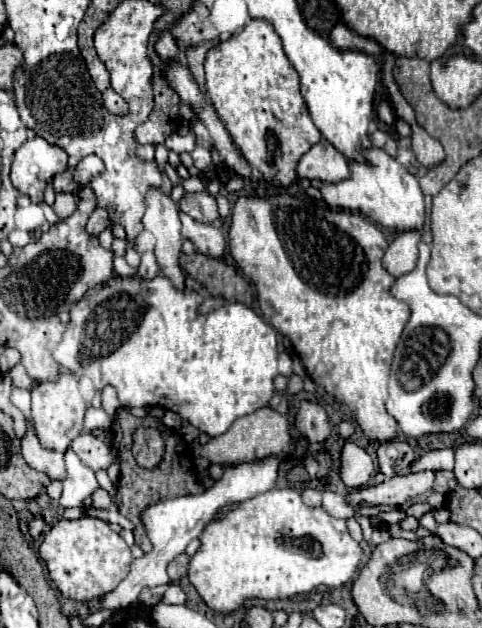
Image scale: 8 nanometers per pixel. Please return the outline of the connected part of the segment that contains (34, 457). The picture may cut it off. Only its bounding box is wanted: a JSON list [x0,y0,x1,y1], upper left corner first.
[22,421,64,479]

